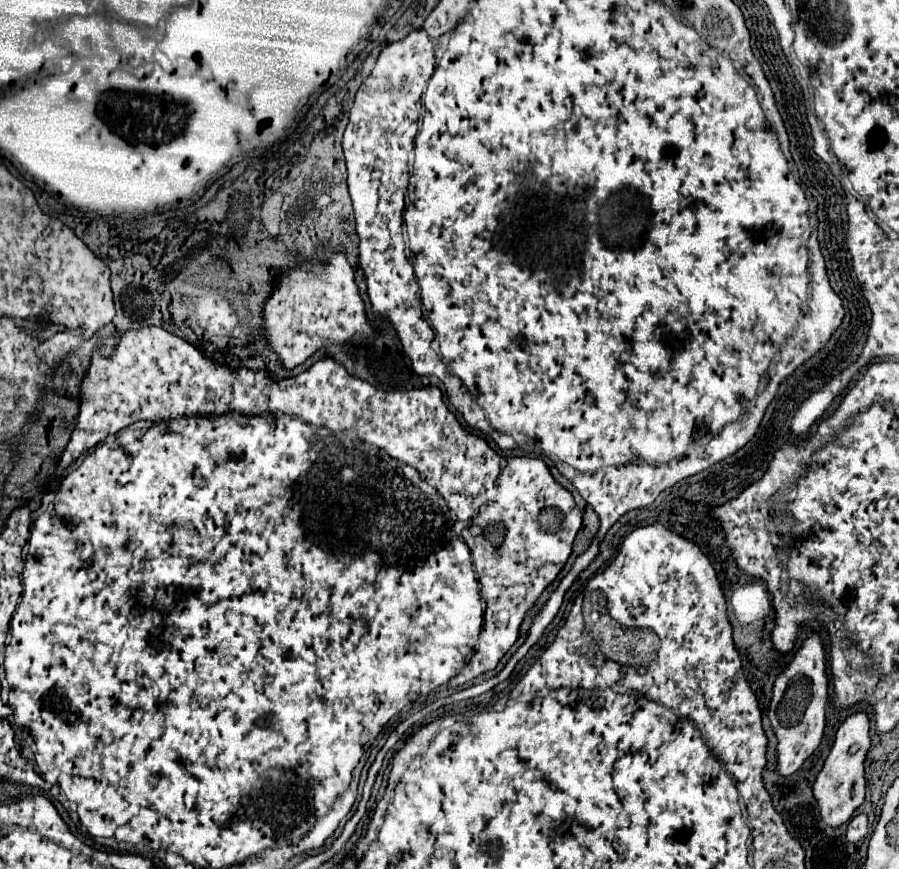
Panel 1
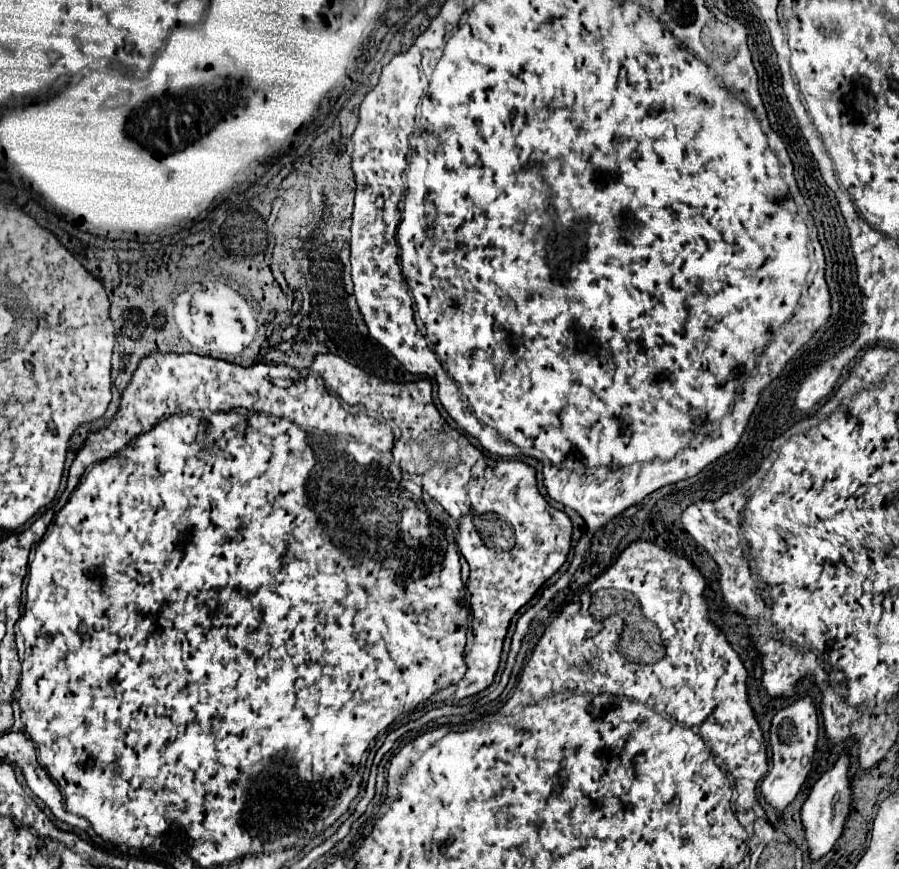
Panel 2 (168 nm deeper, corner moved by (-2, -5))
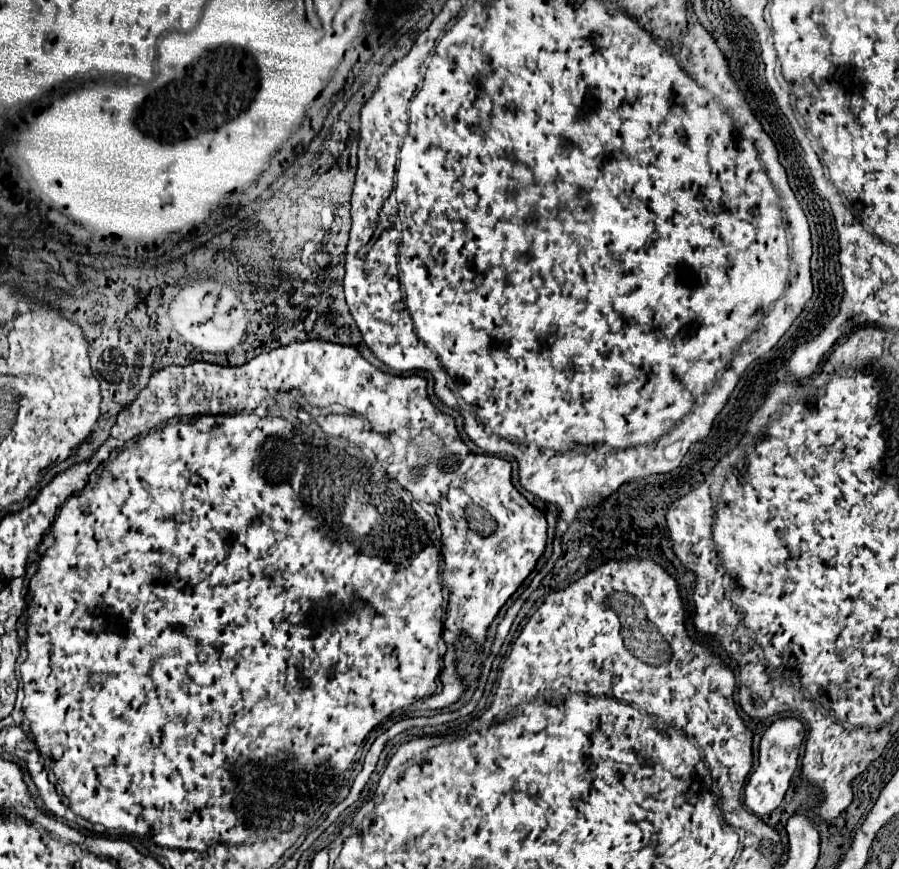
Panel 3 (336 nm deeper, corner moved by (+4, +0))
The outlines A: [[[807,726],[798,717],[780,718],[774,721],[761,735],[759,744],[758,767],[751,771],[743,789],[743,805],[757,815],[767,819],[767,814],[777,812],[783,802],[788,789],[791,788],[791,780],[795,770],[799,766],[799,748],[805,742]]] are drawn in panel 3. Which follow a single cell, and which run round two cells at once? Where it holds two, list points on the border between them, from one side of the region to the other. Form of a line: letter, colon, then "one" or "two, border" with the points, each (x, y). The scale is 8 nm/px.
A: one

